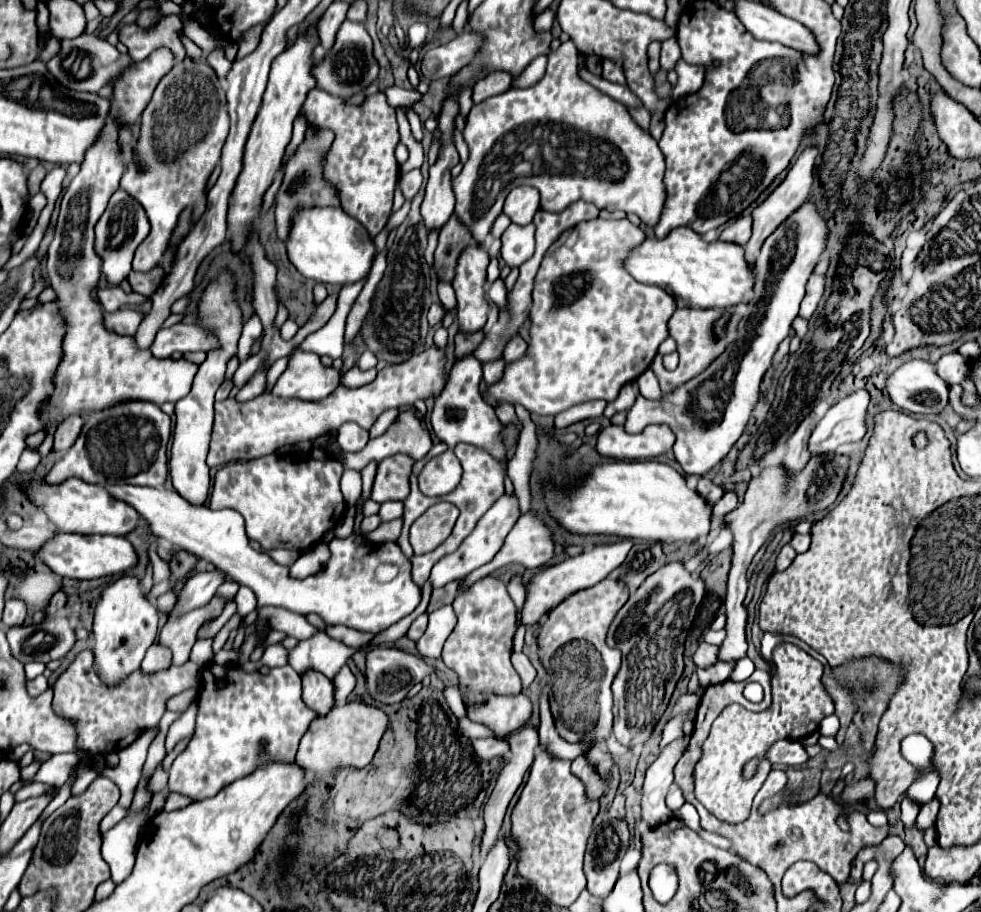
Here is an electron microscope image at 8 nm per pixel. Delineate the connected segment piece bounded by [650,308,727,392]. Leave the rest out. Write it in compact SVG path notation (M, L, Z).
M681 308L681 310L675 310L675 314L669 318L669 336L677 342L681 360L679 360L677 370L673 371L664 369L659 359L654 359L651 363L650 368L656 374L663 392L675 390L679 384L685 384L689 378L701 374L701 370L705 370L709 366L709 362L713 358L717 358L725 350L727 342L725 340L717 340L713 336L713 330L711 330L713 322L719 316L721 316L721 312L717 312L717 310L689 310L689 308Z

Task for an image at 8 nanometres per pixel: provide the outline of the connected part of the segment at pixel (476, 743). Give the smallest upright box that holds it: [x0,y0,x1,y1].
[473,738,509,760]

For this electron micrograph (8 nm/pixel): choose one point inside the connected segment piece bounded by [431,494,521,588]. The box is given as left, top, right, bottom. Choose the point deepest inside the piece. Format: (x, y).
(483, 543)

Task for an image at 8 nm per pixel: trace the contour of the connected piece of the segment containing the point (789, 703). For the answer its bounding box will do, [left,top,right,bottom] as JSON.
[695,642,835,824]

